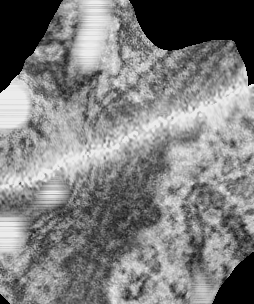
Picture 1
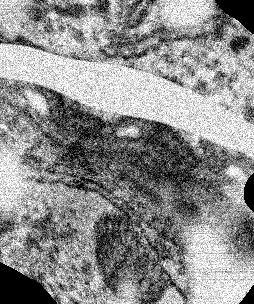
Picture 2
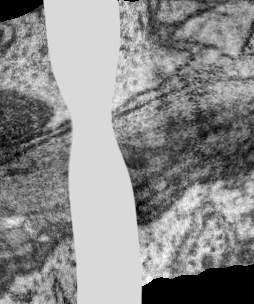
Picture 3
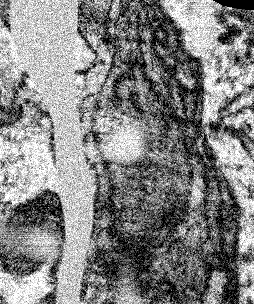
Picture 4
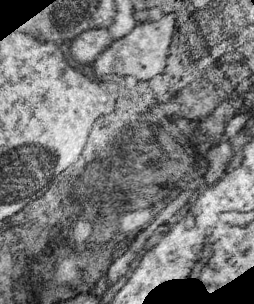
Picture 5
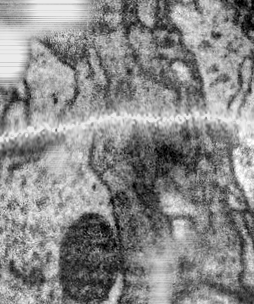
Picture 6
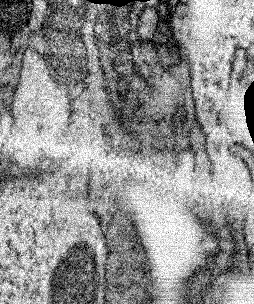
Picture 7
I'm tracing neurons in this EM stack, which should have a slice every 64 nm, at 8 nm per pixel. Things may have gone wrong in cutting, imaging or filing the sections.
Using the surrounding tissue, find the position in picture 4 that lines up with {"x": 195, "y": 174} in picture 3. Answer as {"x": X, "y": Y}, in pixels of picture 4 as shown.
{"x": 186, "y": 121}

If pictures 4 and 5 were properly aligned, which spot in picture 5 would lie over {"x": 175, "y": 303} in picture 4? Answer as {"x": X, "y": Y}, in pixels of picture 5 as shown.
{"x": 33, "y": 282}

